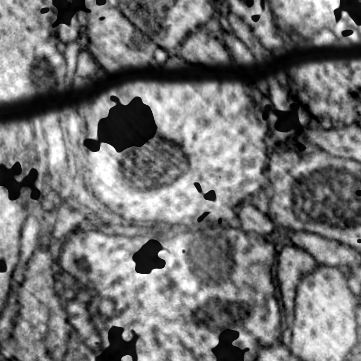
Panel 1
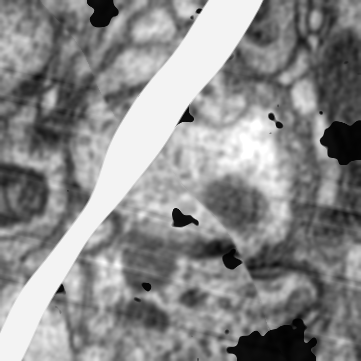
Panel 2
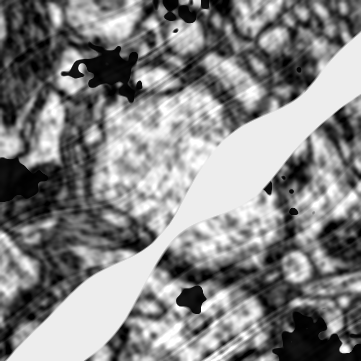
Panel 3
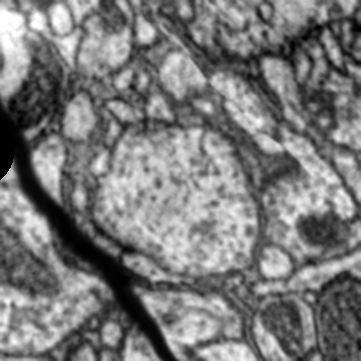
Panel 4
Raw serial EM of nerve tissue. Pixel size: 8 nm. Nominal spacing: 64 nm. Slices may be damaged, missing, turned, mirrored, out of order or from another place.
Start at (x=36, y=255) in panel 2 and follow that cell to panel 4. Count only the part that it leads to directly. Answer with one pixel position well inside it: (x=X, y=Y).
(x=284, y=329)

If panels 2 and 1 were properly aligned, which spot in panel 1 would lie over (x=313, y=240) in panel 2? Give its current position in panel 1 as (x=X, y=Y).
(x=69, y=203)

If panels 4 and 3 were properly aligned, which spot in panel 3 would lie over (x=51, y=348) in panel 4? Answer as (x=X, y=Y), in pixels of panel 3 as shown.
(x=5, y=332)

